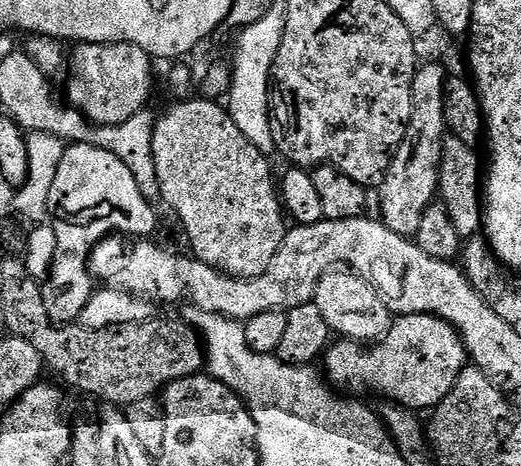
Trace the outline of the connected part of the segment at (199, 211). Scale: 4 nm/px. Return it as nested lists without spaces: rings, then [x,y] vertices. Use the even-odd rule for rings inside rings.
[[[207,97],[195,98],[175,101],[163,116],[160,114],[155,120],[153,165],[157,165],[159,199],[167,202],[172,213],[179,218],[191,242],[190,254],[194,258],[235,279],[252,279],[269,269],[269,261],[277,257],[277,249],[281,249],[281,241],[289,230],[288,224],[283,224],[285,210],[280,202],[276,178],[271,177],[272,160],[263,155],[241,129],[237,129],[226,106],[219,104],[218,107],[215,104],[218,102]]]

